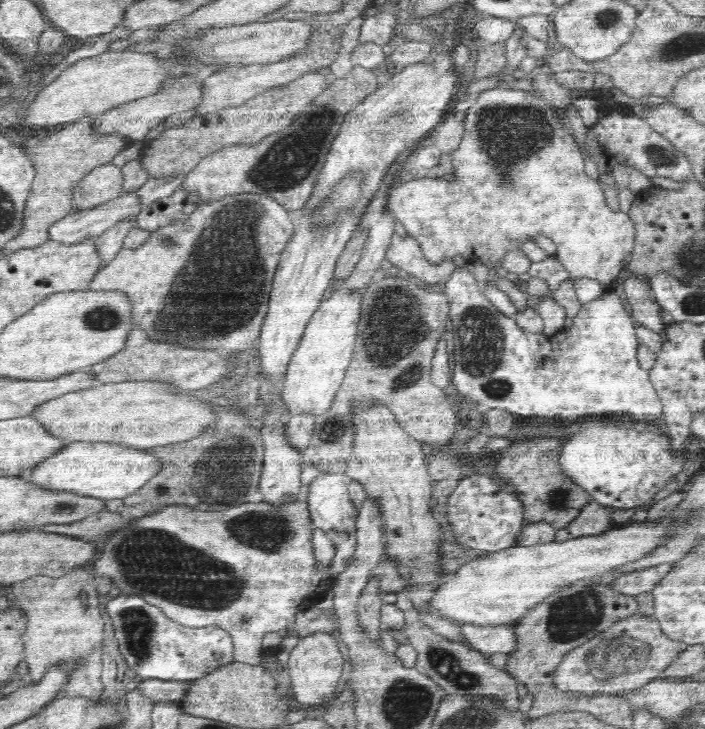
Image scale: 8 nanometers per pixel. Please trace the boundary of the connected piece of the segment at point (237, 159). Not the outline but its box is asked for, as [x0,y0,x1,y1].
[178,65,377,210]

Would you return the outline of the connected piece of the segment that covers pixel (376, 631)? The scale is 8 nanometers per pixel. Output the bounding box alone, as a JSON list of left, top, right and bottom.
[357,578,384,640]

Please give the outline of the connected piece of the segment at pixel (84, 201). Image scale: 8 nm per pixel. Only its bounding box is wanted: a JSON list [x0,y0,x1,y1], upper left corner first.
[73,163,123,210]

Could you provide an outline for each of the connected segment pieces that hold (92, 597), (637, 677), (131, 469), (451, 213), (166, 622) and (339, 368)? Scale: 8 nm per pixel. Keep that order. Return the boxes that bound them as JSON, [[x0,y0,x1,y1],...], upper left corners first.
[[7,567,104,700],[553,612,688,694],[24,442,160,500],[387,86,636,284],[106,596,235,681],[282,286,362,414]]

